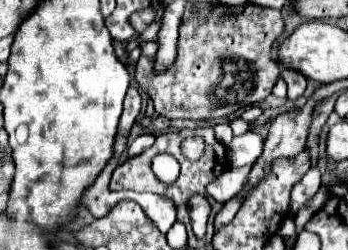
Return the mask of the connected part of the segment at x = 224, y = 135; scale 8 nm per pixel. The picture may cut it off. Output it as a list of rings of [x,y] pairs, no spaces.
[[[217,122],[217,124],[213,126],[213,130],[215,130],[215,138],[217,138],[221,144],[227,146],[227,144],[231,142],[233,134],[231,134],[231,128],[229,128],[227,122]]]

